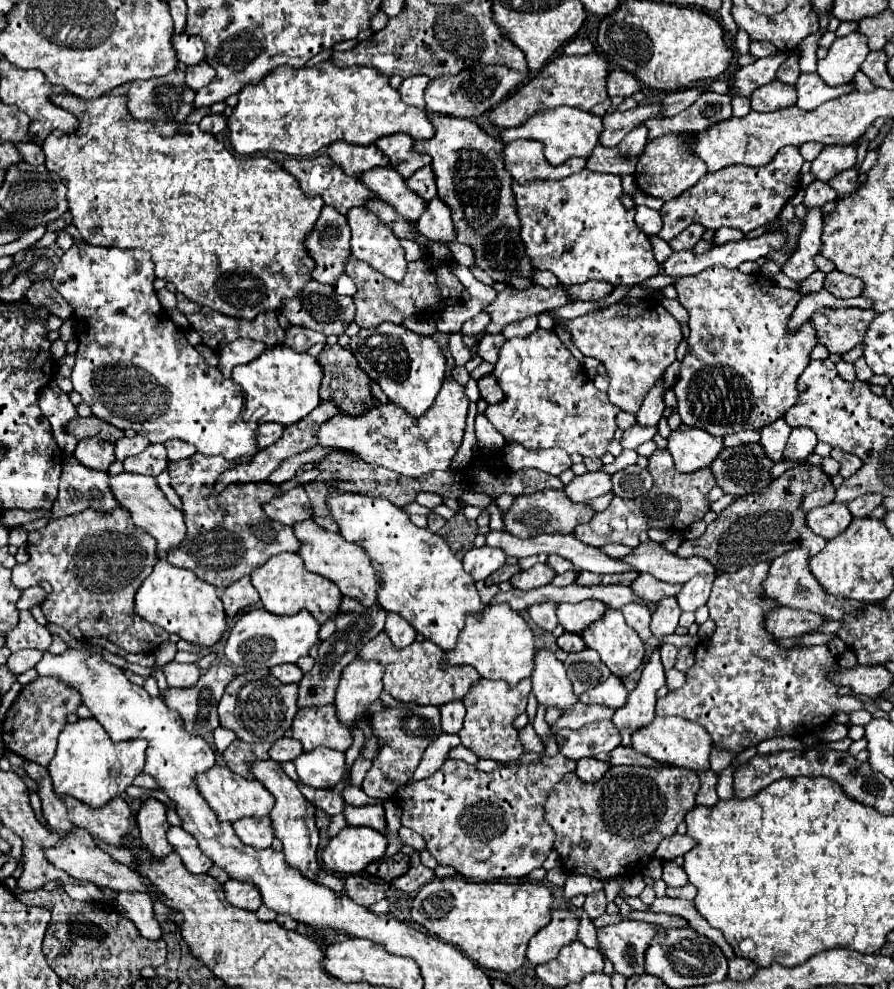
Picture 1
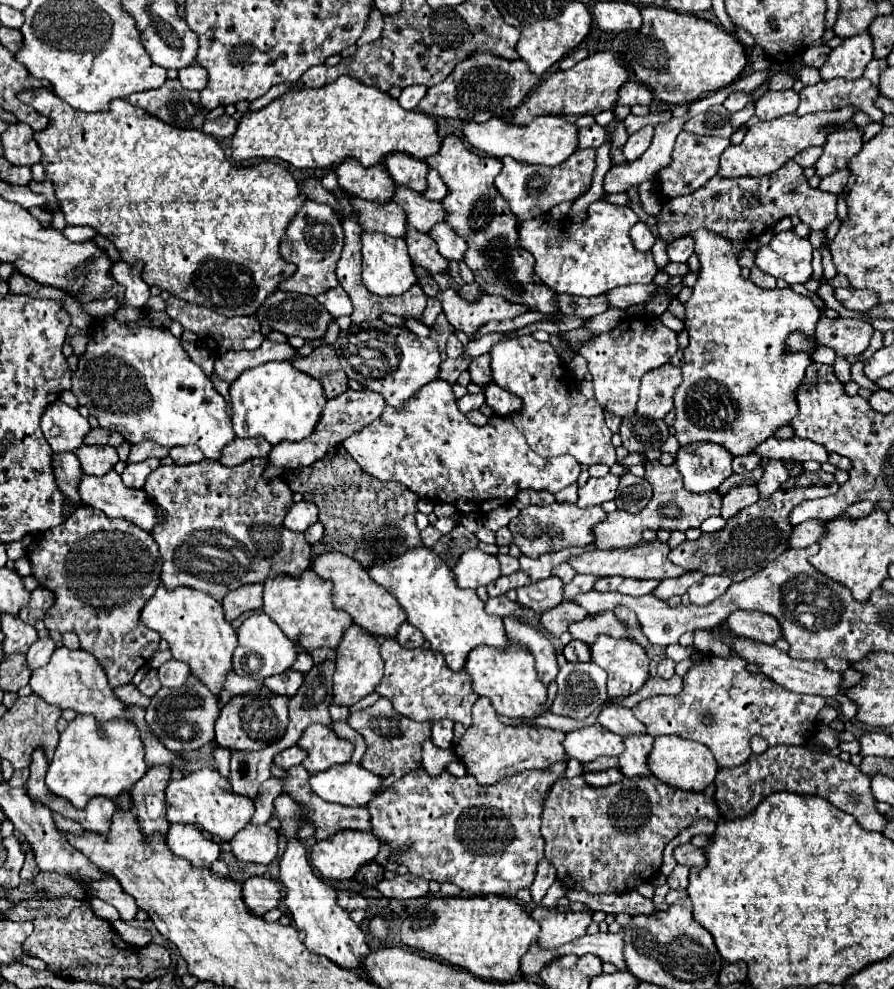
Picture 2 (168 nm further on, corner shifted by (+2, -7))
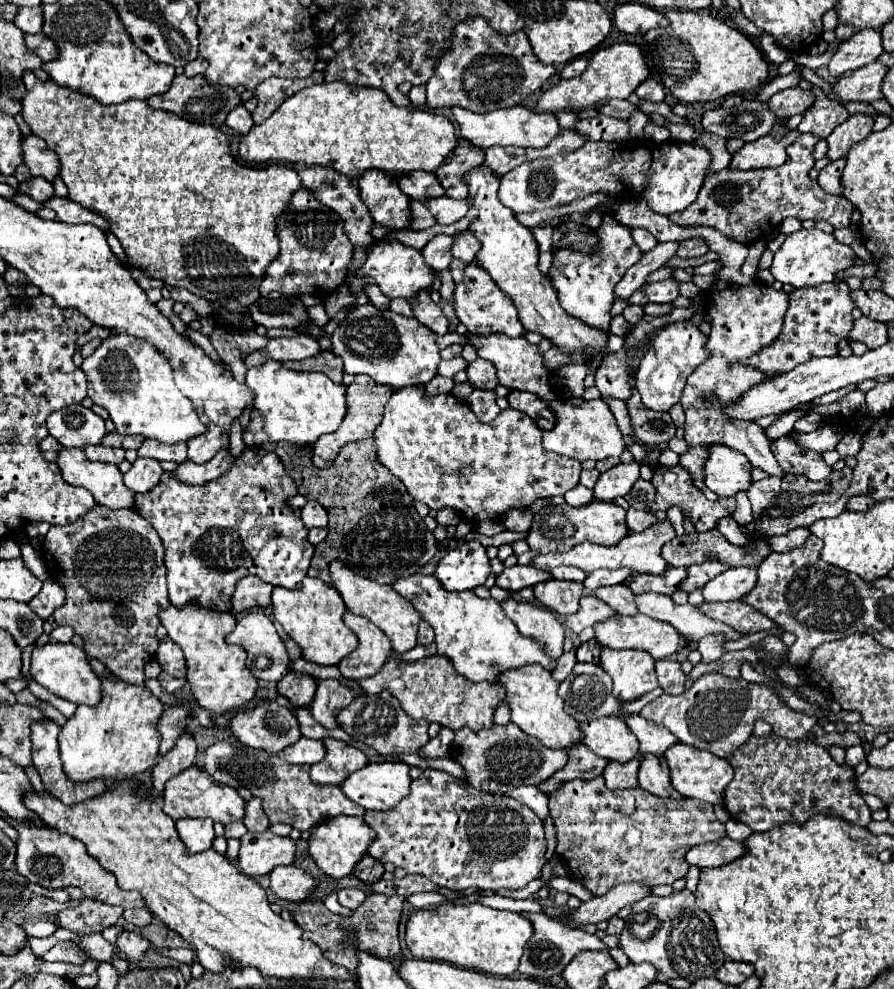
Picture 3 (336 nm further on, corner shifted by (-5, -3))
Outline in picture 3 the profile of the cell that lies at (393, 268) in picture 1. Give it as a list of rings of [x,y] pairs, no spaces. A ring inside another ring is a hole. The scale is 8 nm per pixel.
[[[379,242],[367,254],[365,264],[361,266],[363,276],[373,276],[387,298],[415,298],[423,290],[431,290],[433,286],[433,270],[423,262],[423,254],[415,248],[407,248],[401,242]]]

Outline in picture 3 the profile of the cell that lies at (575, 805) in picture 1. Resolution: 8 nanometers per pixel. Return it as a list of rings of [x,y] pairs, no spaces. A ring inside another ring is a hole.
[[[603,776],[593,780],[571,780],[563,784],[549,798],[549,816],[553,818],[557,830],[555,852],[567,862],[569,876],[581,882],[593,896],[601,896],[623,882],[643,882],[651,888],[657,884],[673,884],[675,880],[685,878],[689,870],[685,860],[687,850],[697,844],[717,842],[727,836],[725,826],[715,818],[711,804],[703,804],[691,798],[665,800],[649,794],[639,786],[627,790],[609,790]]]

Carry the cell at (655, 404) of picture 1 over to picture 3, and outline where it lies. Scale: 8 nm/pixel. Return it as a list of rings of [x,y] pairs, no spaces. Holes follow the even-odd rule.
[[[689,318],[681,320],[681,322],[667,324],[651,340],[651,346],[645,352],[645,356],[641,358],[637,376],[635,376],[645,408],[655,410],[655,412],[669,412],[669,408],[679,402],[687,376],[709,358],[705,344],[707,344],[707,336]]]

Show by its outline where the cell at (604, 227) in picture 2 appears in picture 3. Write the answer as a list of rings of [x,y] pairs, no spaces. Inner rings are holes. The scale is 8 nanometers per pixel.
[[[611,214],[603,216],[603,224],[595,232],[601,238],[599,250],[595,254],[581,254],[581,252],[571,252],[561,248],[553,254],[553,266],[549,270],[549,276],[559,294],[559,302],[567,314],[579,318],[591,328],[609,332],[611,304],[615,300],[613,288],[623,278],[627,268],[639,262],[643,252],[631,240],[631,230],[625,226],[619,226],[619,222],[611,218]]]

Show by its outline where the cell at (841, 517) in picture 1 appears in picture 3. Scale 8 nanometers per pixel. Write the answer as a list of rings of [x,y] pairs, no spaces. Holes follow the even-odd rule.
[[[795,528],[783,536],[771,536],[767,538],[767,544],[773,552],[789,552],[793,548],[797,548],[799,544],[803,544],[809,538],[807,528]]]

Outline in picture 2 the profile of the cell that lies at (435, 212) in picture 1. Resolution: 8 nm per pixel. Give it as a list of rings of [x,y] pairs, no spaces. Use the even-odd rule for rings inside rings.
[[[446,222],[436,224],[428,232],[428,236],[434,238],[434,242],[438,244],[438,250],[440,250],[440,254],[444,258],[448,258],[448,260],[462,260],[462,256],[466,252],[466,242]]]

